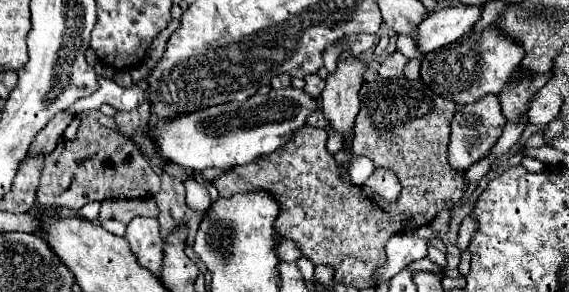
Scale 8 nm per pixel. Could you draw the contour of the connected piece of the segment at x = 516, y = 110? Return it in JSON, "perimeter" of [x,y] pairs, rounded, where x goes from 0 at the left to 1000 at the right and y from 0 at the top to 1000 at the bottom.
{"perimeter":[[[968,250],[961,264],[933,264],[933,277],[919,277],[919,291],[898,291],[898,277],[884,298],[877,318],[880,380],[891,414],[902,421],[926,421],[926,380],[937,325],[968,271]]]}

